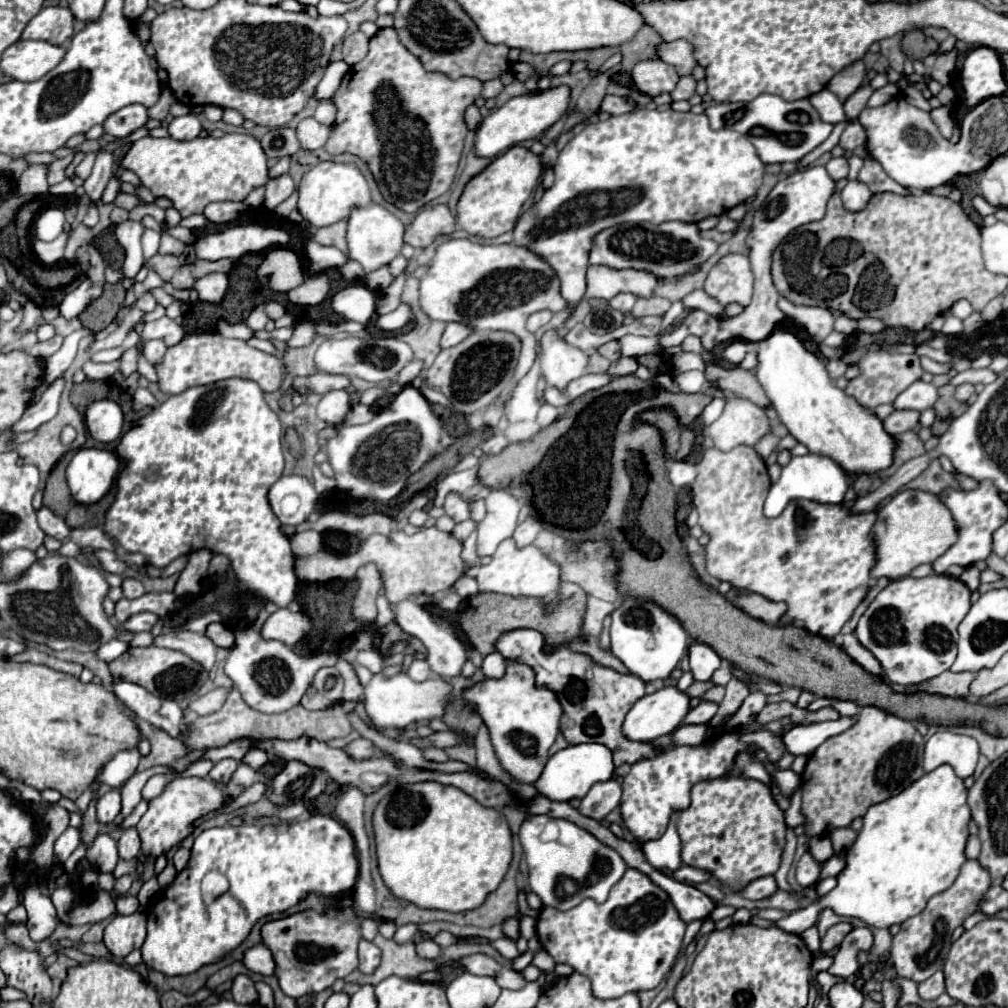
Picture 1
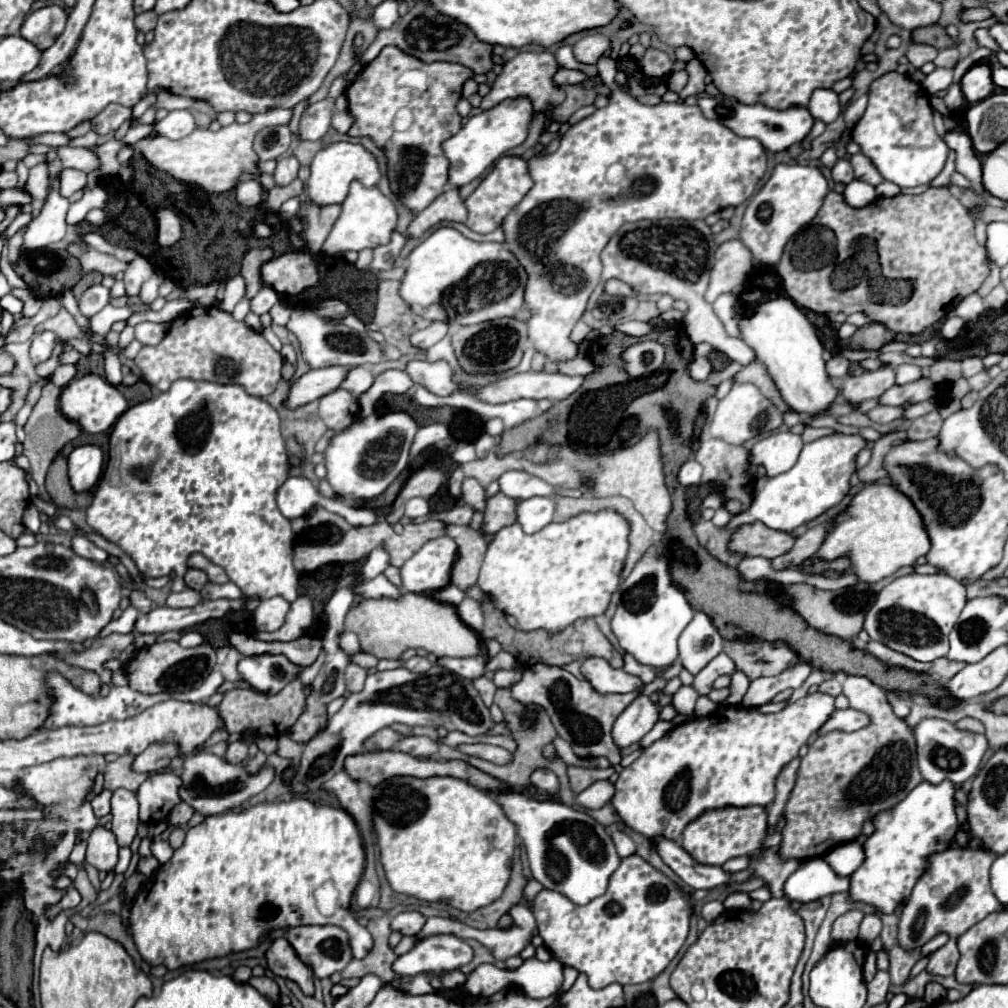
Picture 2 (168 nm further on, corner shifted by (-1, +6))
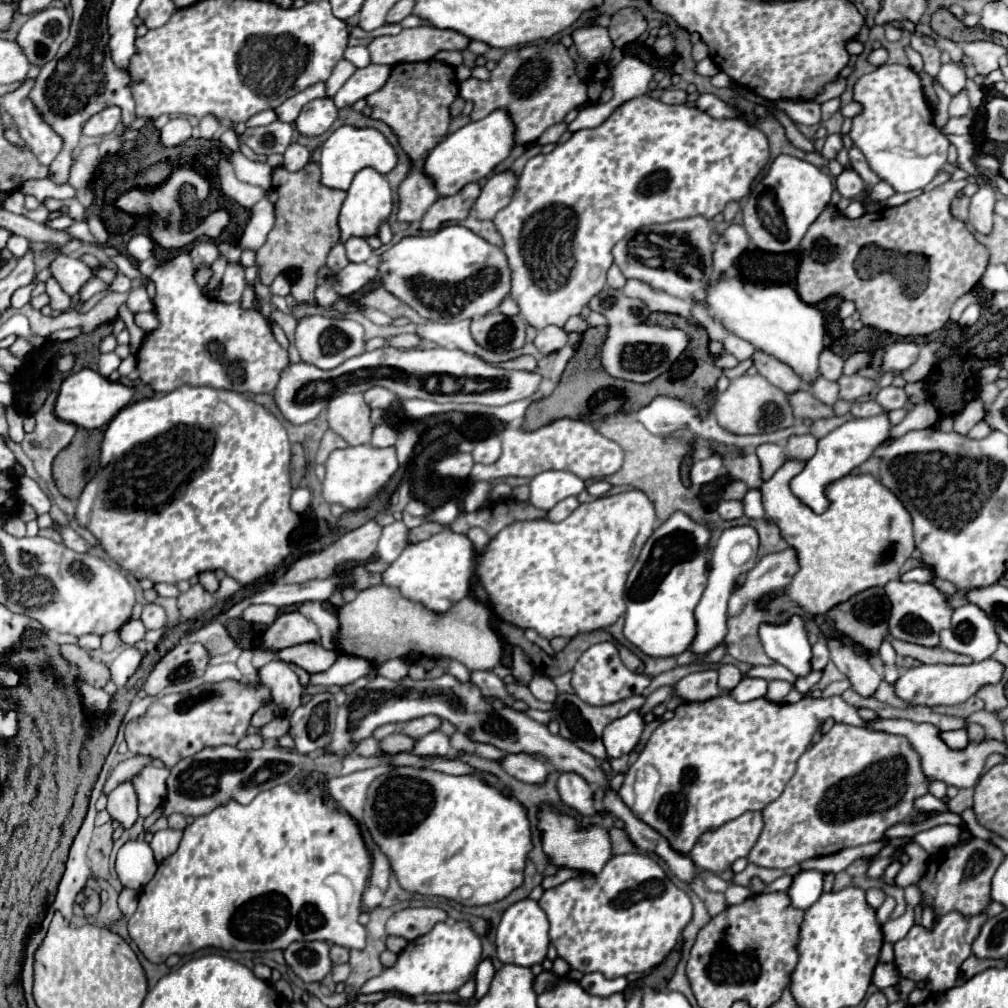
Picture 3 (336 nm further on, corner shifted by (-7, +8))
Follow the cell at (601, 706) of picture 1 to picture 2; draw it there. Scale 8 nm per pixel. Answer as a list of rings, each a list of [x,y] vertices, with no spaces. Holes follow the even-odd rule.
[[[534,665],[524,671],[524,677],[520,683],[512,687],[512,697],[524,703],[534,703],[542,707],[556,733],[570,743],[574,753],[578,757],[606,757],[610,765],[620,763],[620,749],[614,745],[610,731],[616,721],[616,717],[630,705],[640,691],[626,693],[626,695],[600,695],[596,693],[586,679],[576,679],[572,673],[560,667],[548,667],[548,665]]]

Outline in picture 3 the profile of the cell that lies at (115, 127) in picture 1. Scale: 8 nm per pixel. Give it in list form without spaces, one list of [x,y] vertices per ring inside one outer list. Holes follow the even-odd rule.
[[[108,107],[94,117],[88,119],[84,125],[84,135],[90,137],[102,137],[102,135],[112,135],[120,127],[120,107]]]

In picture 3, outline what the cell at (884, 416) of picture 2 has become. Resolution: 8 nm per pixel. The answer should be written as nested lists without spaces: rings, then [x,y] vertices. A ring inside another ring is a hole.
[[[870,399],[870,401],[866,401],[866,403],[852,403],[852,415],[854,417],[872,417],[872,415],[880,415],[880,413],[884,413],[886,409],[882,407],[882,405],[878,405],[874,399]]]

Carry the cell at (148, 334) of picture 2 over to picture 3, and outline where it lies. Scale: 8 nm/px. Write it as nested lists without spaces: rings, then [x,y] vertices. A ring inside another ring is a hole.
[[[136,313],[136,325],[144,331],[144,333],[152,333],[154,329],[158,329],[158,317],[154,313]]]

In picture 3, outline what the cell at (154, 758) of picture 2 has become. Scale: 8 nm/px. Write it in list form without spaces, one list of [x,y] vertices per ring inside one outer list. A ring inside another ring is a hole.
[[[136,755],[132,759],[122,761],[110,775],[110,779],[104,785],[104,793],[110,793],[112,789],[116,789],[116,785],[124,783],[124,781],[132,781],[148,763],[152,763],[152,757],[148,755]]]

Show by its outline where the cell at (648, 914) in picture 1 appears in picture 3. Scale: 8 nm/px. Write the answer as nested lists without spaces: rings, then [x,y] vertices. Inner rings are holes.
[[[624,853],[612,857],[598,877],[568,879],[558,887],[546,889],[540,897],[540,907],[550,921],[550,941],[558,957],[582,973],[602,973],[606,979],[626,977],[630,973],[650,973],[676,947],[680,933],[692,921],[692,901],[678,889],[664,869],[644,853]]]

